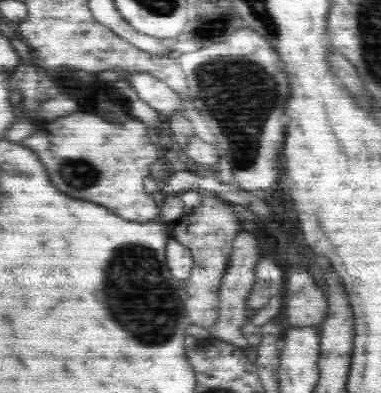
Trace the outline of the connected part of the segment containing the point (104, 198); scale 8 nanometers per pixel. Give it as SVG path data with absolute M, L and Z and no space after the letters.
M78 112L42 125L44 131L36 131L32 137L22 139L22 145L32 149L48 169L48 175L52 183L66 195L76 199L86 199L98 205L104 205L112 213L131 222L149 223L160 217L159 199L153 194L148 194L144 189L147 164L154 161L155 156L161 151L157 145L149 145L145 139L144 131L148 131L147 125L140 119L128 121L124 127L118 128L108 125L90 114Z

